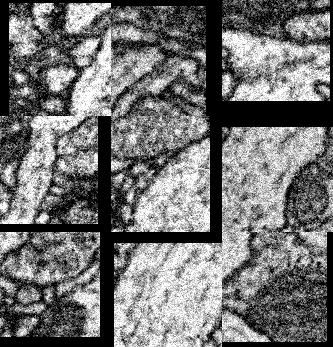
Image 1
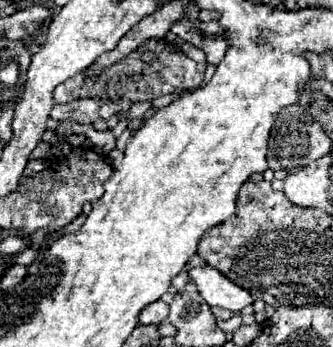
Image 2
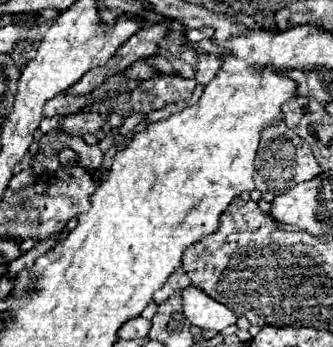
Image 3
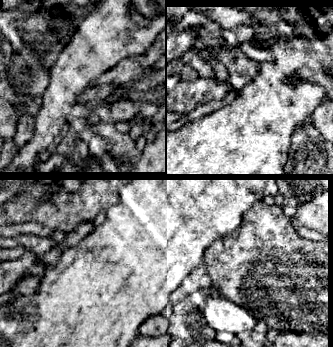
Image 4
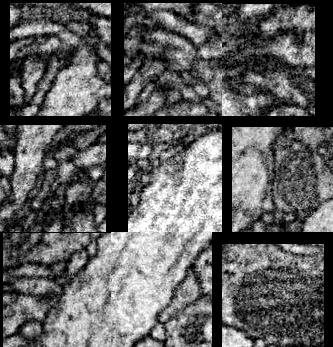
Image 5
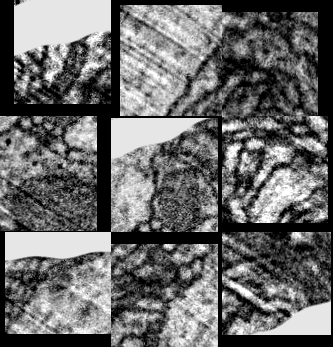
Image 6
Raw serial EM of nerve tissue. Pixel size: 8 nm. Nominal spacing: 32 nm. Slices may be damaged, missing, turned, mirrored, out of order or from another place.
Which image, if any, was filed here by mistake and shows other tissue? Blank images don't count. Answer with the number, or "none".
none

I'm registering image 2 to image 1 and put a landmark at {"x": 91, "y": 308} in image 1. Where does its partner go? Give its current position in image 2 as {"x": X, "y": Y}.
{"x": 76, "y": 260}

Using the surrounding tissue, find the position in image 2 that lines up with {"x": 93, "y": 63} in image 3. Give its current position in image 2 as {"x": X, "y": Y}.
{"x": 103, "y": 49}

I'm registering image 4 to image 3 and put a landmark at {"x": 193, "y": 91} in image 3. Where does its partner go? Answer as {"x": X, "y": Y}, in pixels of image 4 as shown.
{"x": 227, "y": 93}

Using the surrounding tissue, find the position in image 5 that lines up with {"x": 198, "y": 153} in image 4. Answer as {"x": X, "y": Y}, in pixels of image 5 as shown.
{"x": 193, "y": 179}

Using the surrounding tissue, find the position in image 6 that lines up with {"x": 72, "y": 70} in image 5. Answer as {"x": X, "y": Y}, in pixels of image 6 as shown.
{"x": 288, "y": 165}

